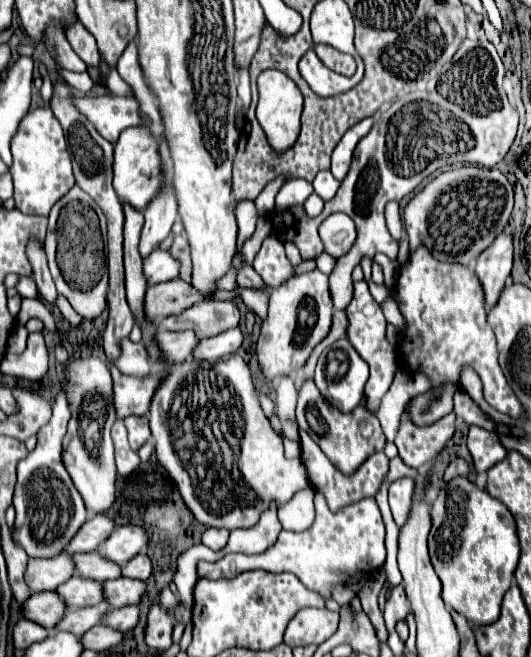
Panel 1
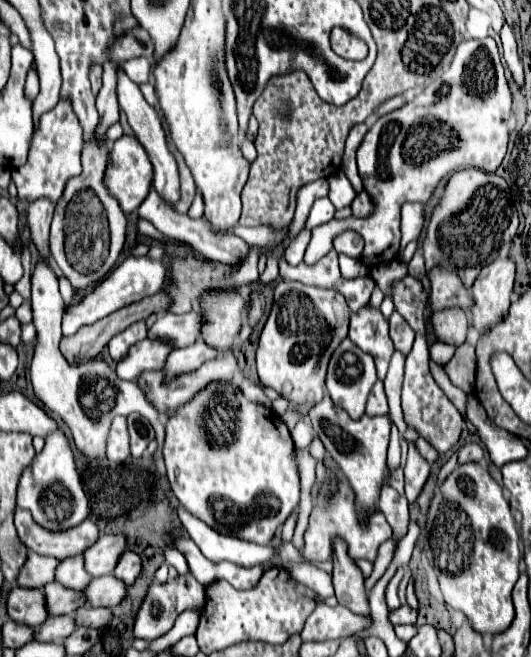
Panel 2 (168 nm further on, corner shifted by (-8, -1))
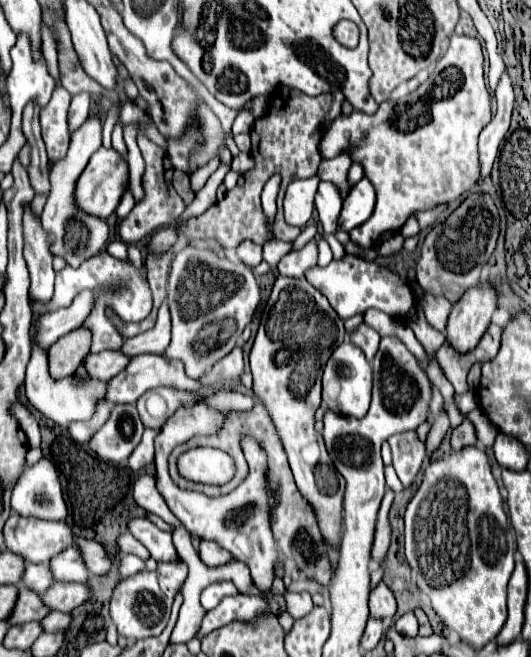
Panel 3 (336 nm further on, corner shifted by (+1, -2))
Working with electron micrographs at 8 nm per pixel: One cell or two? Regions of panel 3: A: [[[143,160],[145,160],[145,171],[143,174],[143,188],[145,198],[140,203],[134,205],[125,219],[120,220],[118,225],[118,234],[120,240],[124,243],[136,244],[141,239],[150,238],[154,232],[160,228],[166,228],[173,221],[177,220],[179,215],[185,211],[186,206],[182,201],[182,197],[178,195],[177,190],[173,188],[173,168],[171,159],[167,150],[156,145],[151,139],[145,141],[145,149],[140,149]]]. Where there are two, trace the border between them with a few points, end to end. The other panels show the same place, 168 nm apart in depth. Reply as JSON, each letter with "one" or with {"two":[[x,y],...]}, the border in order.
{"A":"one"}

